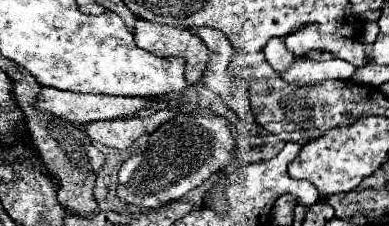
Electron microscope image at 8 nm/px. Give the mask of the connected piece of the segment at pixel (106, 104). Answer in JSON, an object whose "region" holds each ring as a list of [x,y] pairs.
{"region":[[[43,87],[39,109],[55,113],[71,123],[93,123],[101,119],[131,117],[151,107],[151,97],[113,97],[113,95],[83,95],[73,91],[61,91]]]}

